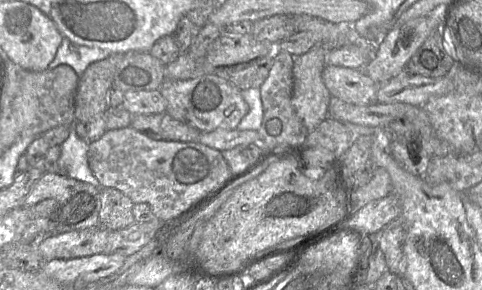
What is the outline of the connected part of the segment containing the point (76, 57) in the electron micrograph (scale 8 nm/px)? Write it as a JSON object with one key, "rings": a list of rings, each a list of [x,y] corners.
{"rings":[[[63,36],[53,61],[48,69],[54,69],[59,65],[69,65],[74,69],[79,78],[86,68],[93,62],[107,58],[111,53],[97,47],[77,45]]]}

